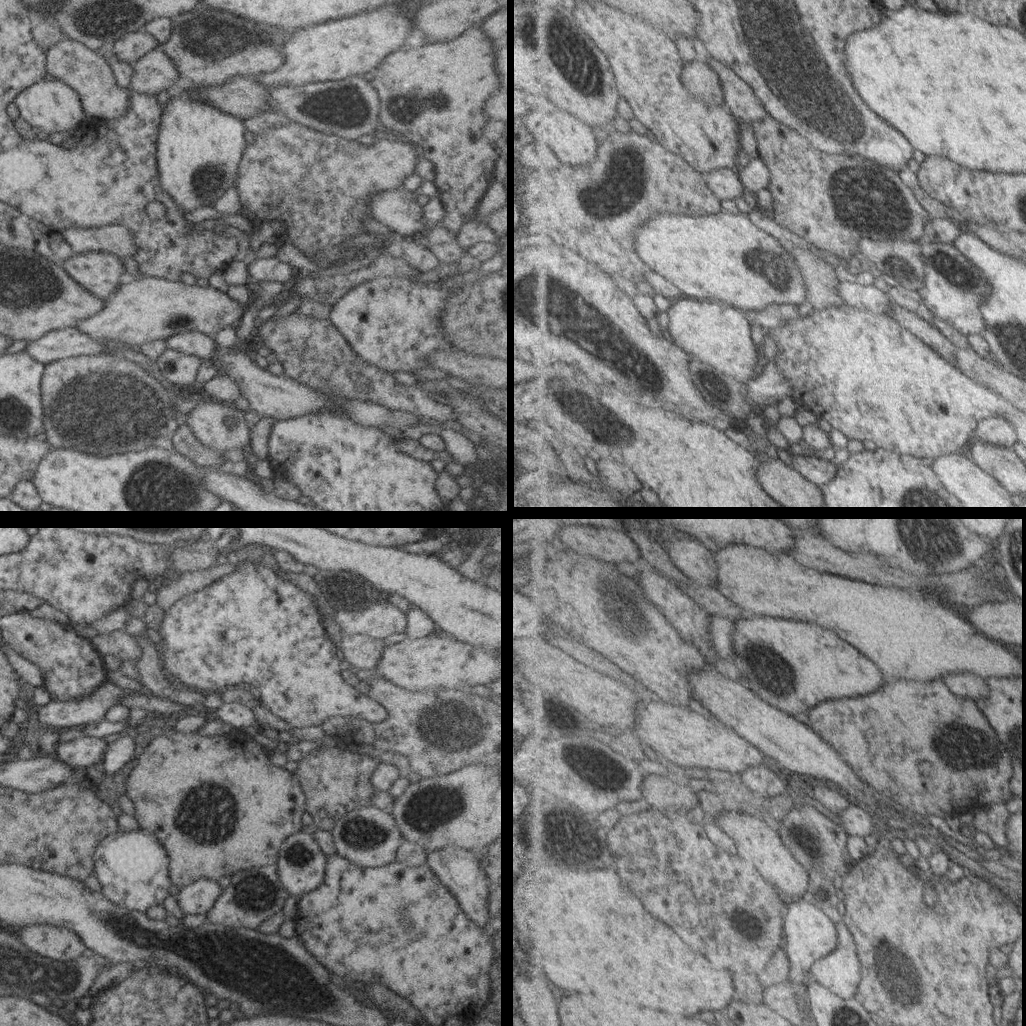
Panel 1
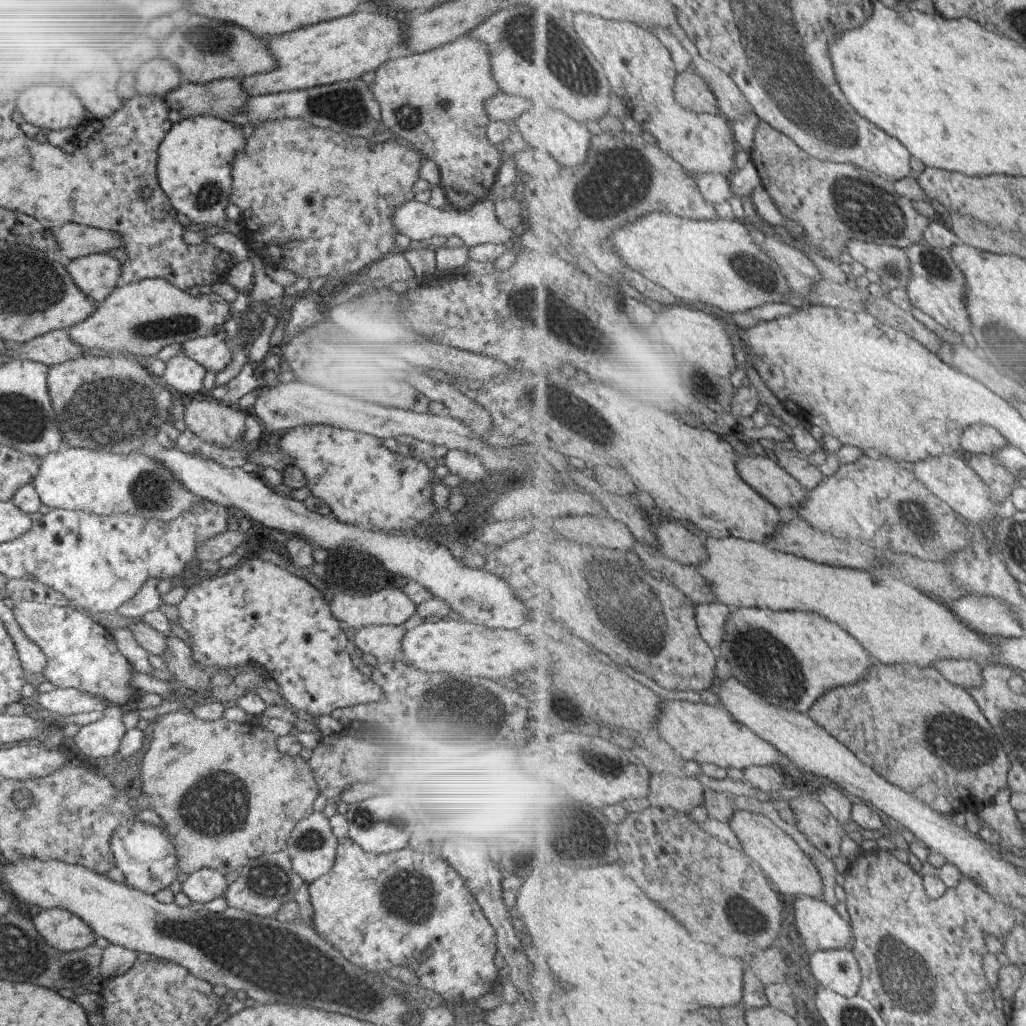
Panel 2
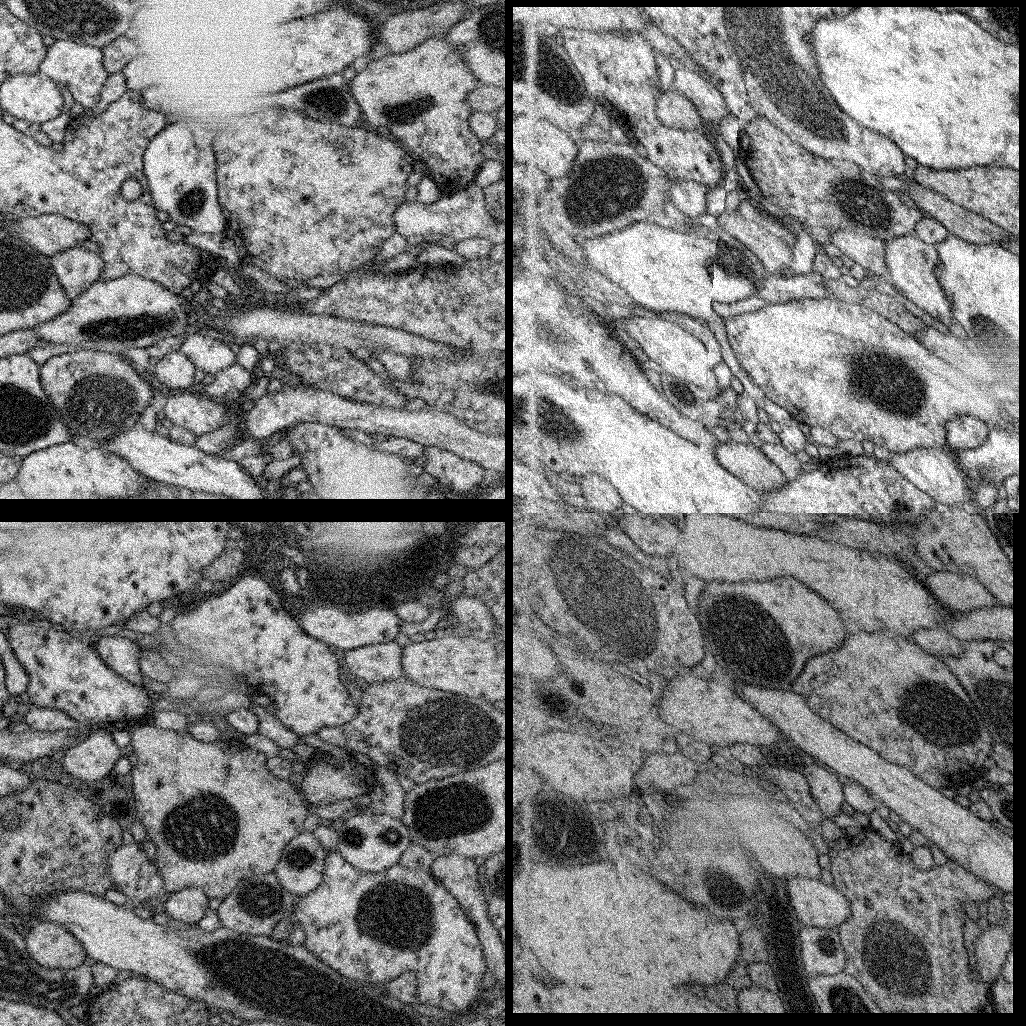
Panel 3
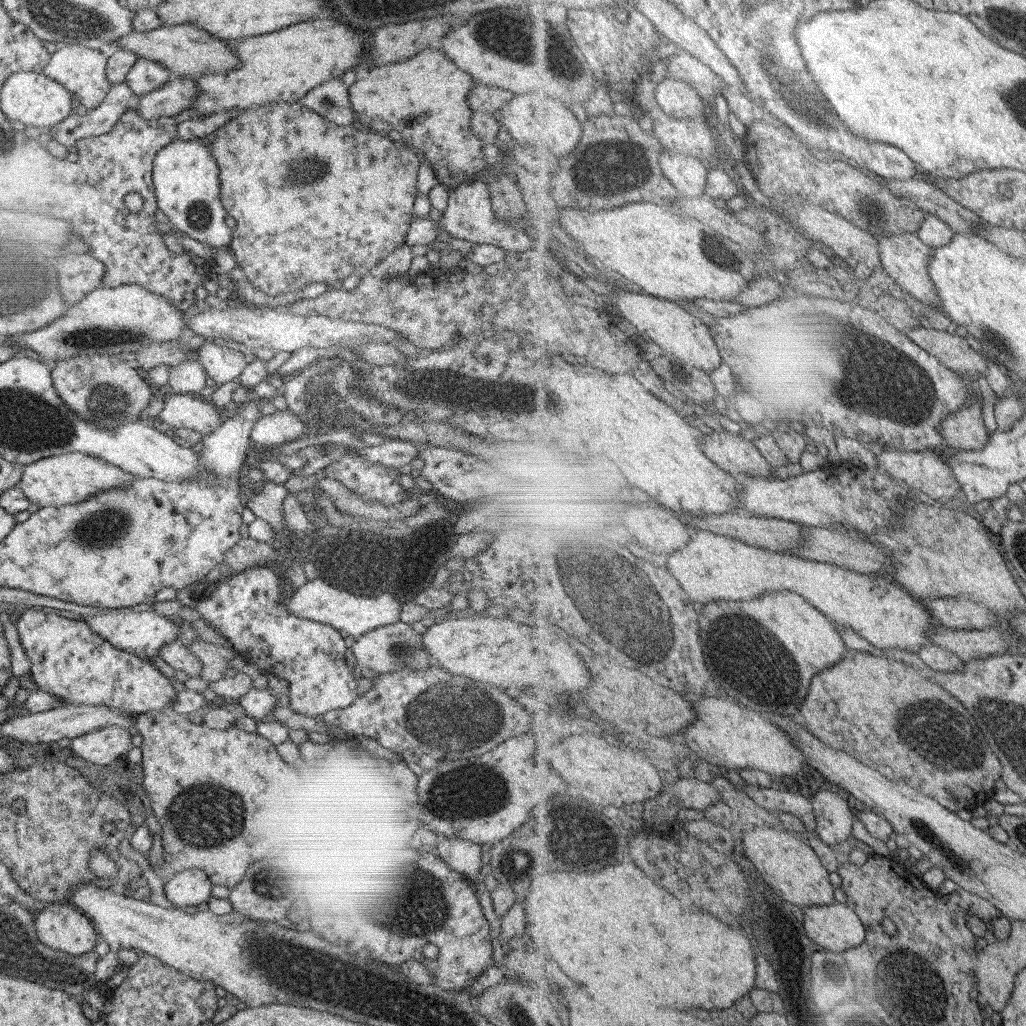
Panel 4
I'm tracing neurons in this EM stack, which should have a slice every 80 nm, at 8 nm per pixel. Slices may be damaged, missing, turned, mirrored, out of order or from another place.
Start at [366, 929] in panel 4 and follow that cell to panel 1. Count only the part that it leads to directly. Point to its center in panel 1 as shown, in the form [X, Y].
[395, 926]

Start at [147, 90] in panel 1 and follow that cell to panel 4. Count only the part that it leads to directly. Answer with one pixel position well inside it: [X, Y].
[145, 76]

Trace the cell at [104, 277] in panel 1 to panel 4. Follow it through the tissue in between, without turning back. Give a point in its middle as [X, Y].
[77, 274]

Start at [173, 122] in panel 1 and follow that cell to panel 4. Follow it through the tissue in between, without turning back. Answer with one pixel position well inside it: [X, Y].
[185, 181]

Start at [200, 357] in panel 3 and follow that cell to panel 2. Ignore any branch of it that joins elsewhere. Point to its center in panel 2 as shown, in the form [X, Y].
[213, 354]

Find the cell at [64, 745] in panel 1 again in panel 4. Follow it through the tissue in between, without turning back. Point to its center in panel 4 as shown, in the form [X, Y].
[101, 748]

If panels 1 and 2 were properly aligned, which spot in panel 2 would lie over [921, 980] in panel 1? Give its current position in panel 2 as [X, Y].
[925, 975]

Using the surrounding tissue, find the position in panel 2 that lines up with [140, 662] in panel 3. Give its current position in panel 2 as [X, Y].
[150, 644]

